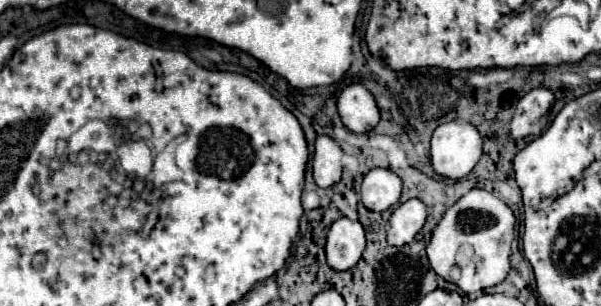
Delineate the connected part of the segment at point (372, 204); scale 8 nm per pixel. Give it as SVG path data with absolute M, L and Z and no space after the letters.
M373 168L365 174L361 184L361 200L365 208L383 212L395 206L401 198L401 178L385 168Z

